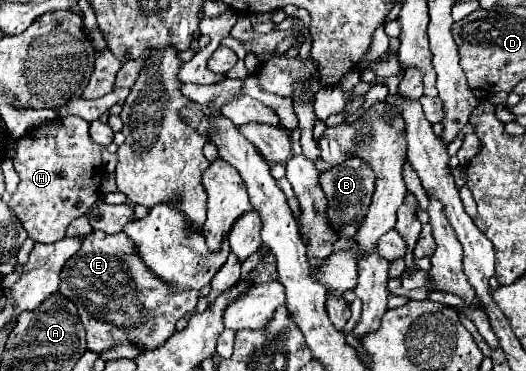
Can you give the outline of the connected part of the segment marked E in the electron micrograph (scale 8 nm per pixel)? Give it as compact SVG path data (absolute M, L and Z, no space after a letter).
M92 231L84 239L82 249L66 261L60 277L62 283L58 291L76 303L80 321L86 327L88 349L94 353L124 343L136 345L142 351L160 347L176 333L176 321L196 309L200 295L196 289L168 285L148 271L124 231L116 235Z

